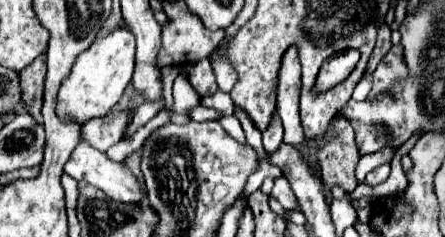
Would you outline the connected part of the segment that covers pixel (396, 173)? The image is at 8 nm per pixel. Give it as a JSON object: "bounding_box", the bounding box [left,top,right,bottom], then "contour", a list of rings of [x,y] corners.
{"bounding_box":[372,133,422,199],"contour":[[[417,133],[413,135],[401,147],[399,147],[390,163],[392,169],[388,179],[383,184],[372,187],[372,196],[379,199],[390,193],[394,193],[397,195],[403,194],[403,192],[407,188],[408,182],[403,172],[400,160],[404,155],[407,155],[409,153],[409,151],[413,148],[414,144],[420,139],[421,136],[422,134]]]}

